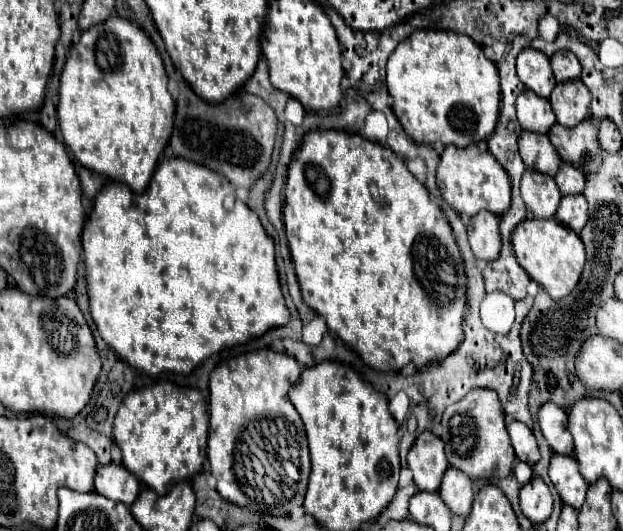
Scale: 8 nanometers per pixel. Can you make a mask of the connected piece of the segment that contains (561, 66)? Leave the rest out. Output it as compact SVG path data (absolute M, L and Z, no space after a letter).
M560 50L556 52L552 58L552 70L558 82L568 82L568 80L576 80L580 76L580 62L578 58L570 52L570 50Z

